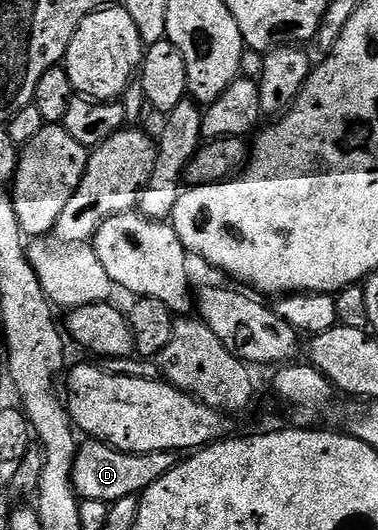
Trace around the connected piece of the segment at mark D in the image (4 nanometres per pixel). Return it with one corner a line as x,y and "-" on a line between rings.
88,440
77,449
76,459
72,464
72,487
81,499
102,500
114,503
123,497
139,496
154,480
166,476
170,468
178,461
177,455
171,450
150,452
149,454
127,454
107,446
104,442

